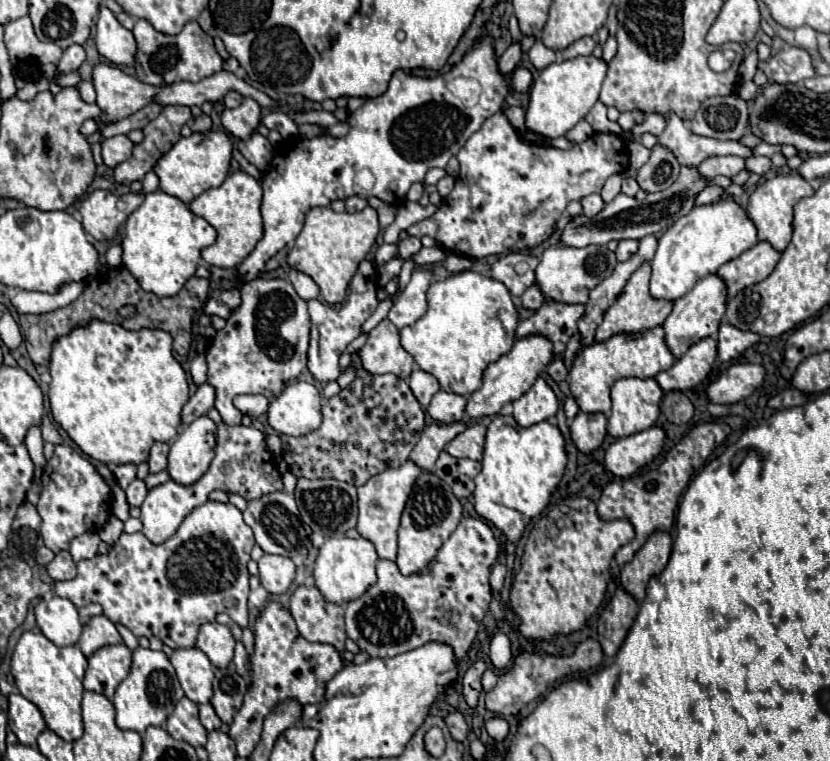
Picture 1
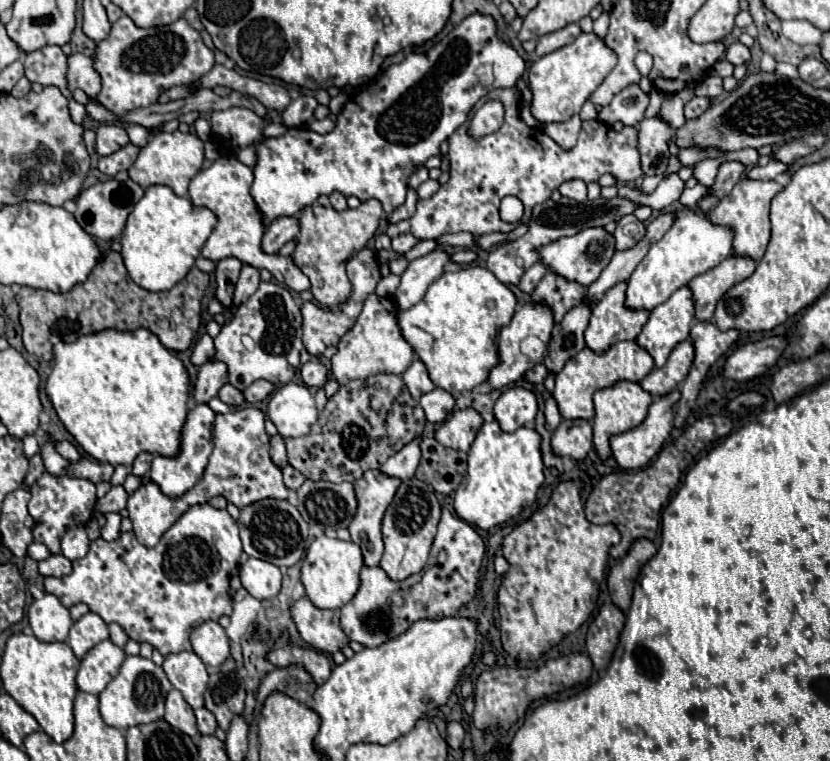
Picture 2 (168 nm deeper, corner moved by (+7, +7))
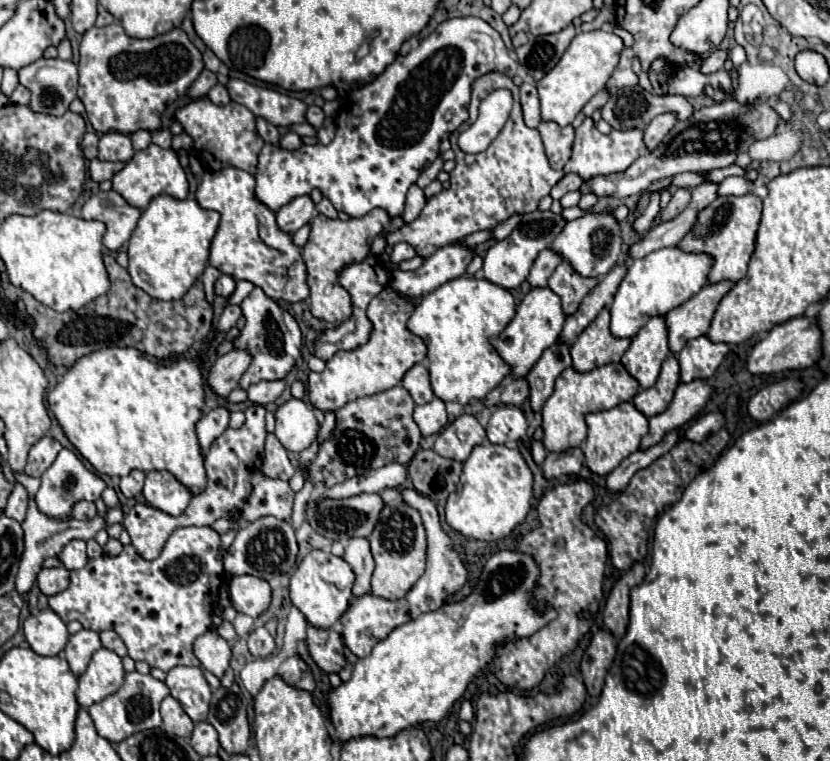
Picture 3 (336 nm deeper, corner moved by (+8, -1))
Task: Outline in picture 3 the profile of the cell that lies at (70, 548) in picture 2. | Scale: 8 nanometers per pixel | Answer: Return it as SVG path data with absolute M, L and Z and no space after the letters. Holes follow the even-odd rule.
M70 541L64 549L62 549L62 553L60 553L60 561L62 561L62 565L66 567L66 569L82 569L84 565L86 565L86 561L88 561L88 557L86 557L86 543L84 541Z

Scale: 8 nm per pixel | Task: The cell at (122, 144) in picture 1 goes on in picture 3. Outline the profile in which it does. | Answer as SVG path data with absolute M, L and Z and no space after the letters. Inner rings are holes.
M110 131L100 135L98 143L98 159L102 161L130 161L134 155L130 137L118 131Z

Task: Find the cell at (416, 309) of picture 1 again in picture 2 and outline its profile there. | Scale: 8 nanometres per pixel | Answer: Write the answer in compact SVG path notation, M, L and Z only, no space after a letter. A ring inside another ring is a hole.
M435 249L429 255L411 261L409 267L403 271L401 283L399 283L397 293L395 293L397 307L399 309L409 309L415 303L419 303L423 299L427 287L443 275L449 259L451 257L449 257L447 251Z

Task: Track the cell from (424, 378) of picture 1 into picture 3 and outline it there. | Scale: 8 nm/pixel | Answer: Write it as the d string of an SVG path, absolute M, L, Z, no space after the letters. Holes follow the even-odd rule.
M414 365L402 379L402 387L410 393L416 405L424 405L434 399L430 379L428 379L428 369L424 365Z

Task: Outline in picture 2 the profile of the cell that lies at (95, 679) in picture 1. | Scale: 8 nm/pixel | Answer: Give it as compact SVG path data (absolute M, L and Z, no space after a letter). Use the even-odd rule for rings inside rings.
M109 639L95 645L85 659L81 661L81 667L77 671L77 687L79 691L99 695L111 679L117 677L121 663L125 659L125 653L121 647L111 643Z

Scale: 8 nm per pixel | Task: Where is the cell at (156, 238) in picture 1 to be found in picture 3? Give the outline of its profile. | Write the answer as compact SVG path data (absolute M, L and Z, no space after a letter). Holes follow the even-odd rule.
M158 195L142 211L138 225L128 241L128 273L132 283L154 299L180 299L200 277L208 263L210 241L218 229L220 215L202 209L194 199L178 201L170 195Z

